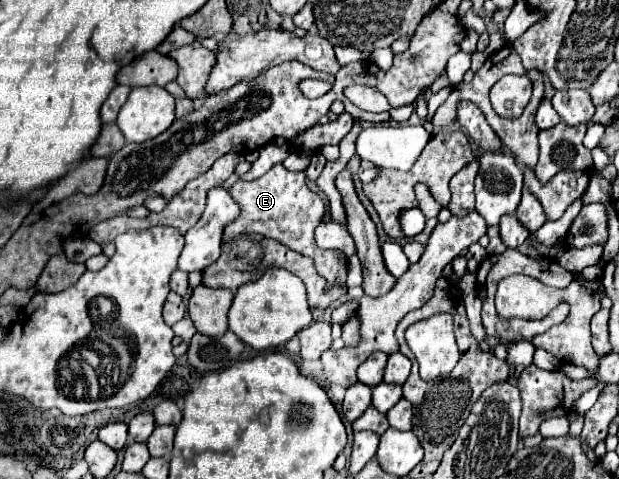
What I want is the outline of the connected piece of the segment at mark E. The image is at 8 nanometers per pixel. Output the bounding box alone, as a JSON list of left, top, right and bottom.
[222,163,346,289]

